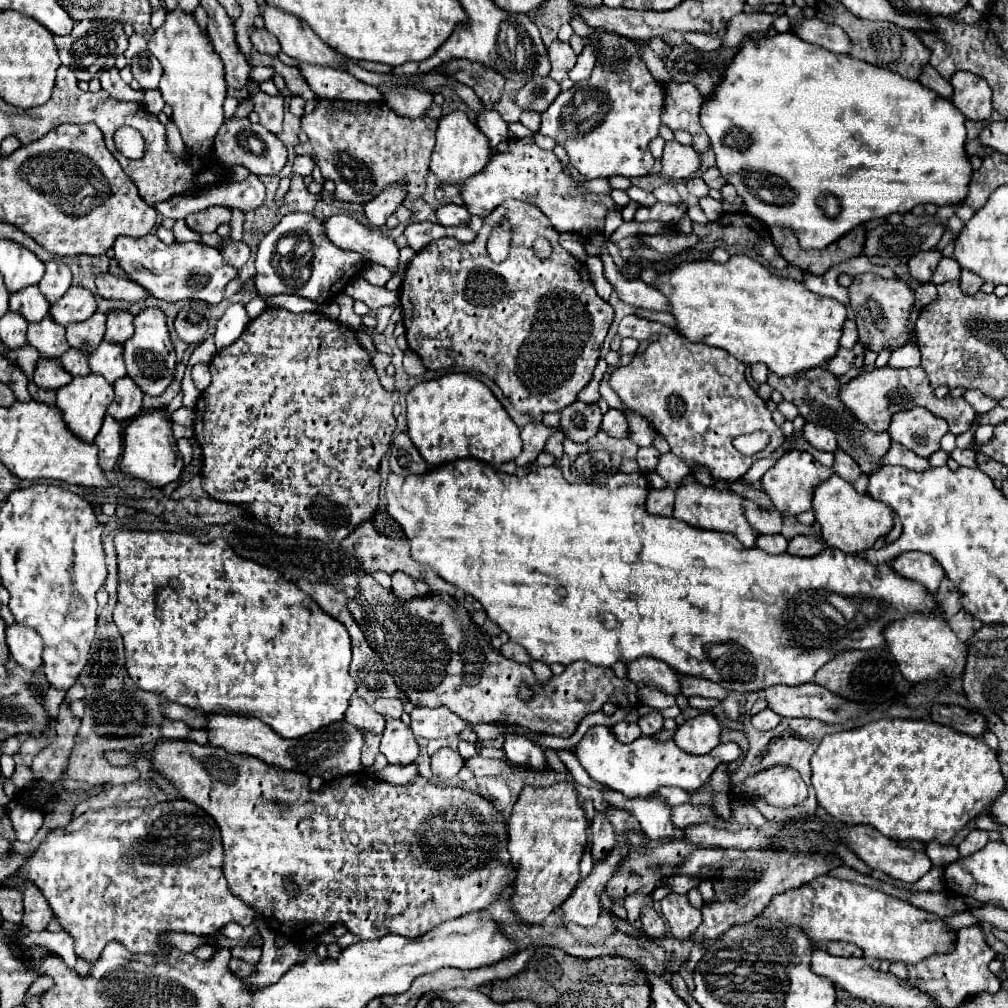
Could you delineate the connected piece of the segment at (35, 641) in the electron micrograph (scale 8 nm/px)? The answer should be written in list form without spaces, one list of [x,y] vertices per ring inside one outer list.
[[[12,624],[6,628],[6,644],[10,656],[26,670],[38,670],[42,666],[42,638],[28,626]]]

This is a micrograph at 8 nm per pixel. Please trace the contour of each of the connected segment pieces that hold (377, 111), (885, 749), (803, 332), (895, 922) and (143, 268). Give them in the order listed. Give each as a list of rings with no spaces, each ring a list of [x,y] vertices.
[[[252,50],[250,60],[254,66],[272,66],[282,78],[292,94],[314,102],[314,112],[302,118],[302,130],[308,134],[308,142],[296,146],[296,154],[312,156],[318,164],[322,176],[336,184],[334,198],[348,204],[366,204],[376,198],[386,186],[394,186],[404,178],[406,198],[420,198],[426,190],[428,164],[434,148],[436,120],[428,116],[422,118],[402,118],[394,114],[384,102],[346,102],[316,98],[308,82],[302,78],[298,68],[290,68],[280,60],[274,60],[258,50]]]
[[[878,720],[862,728],[826,734],[814,752],[812,786],[818,804],[844,824],[868,824],[892,840],[920,840],[952,844],[954,836],[982,814],[1006,788],[998,756],[982,738],[966,736],[950,726],[922,720]]]
[[[744,254],[730,256],[726,264],[710,260],[684,262],[674,272],[662,274],[654,286],[670,300],[672,314],[678,320],[678,332],[682,336],[692,342],[704,342],[708,346],[722,348],[748,366],[764,362],[768,370],[776,372],[778,376],[790,376],[816,366],[826,366],[840,348],[842,326],[846,322],[844,304],[806,290],[802,282],[778,278]]]
[[[818,876],[808,884],[776,894],[758,918],[802,926],[802,932],[820,946],[830,940],[852,942],[862,948],[868,962],[890,960],[916,964],[930,954],[948,952],[956,940],[956,932],[946,928],[938,916],[880,890],[830,876]]]
[[[156,234],[142,238],[118,236],[114,242],[116,262],[134,282],[148,282],[148,292],[164,302],[204,300],[208,304],[222,302],[224,286],[238,276],[238,270],[228,266],[220,252],[202,242],[164,244]]]

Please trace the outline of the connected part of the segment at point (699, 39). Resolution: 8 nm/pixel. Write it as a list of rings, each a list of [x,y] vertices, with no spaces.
[[[690,32],[690,34],[684,34],[684,40],[694,44],[696,48],[704,50],[704,52],[710,52],[710,50],[718,50],[720,42],[718,38],[710,36],[710,34],[702,34],[702,32]]]

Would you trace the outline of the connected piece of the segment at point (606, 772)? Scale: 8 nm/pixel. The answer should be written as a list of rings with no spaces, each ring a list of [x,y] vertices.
[[[594,726],[582,740],[574,746],[574,756],[590,774],[592,780],[622,792],[626,798],[636,796],[650,796],[658,790],[658,786],[678,786],[686,792],[694,792],[706,784],[718,764],[736,760],[740,756],[740,746],[736,742],[720,744],[706,756],[692,756],[680,750],[672,740],[656,742],[652,738],[640,736],[632,744],[622,744],[614,738],[612,728],[608,726]]]

